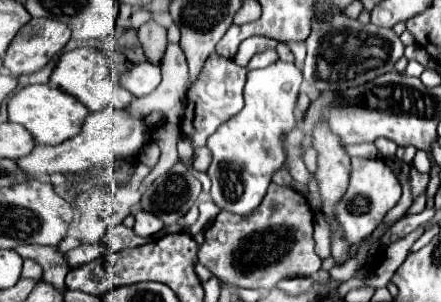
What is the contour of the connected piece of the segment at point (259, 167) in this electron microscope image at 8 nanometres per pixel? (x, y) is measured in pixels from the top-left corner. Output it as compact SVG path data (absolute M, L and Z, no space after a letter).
M277 61L269 67L255 69L247 73L247 83L243 89L245 107L225 121L207 141L213 153L213 161L207 169L213 187L213 203L235 215L249 215L263 201L271 175L283 165L283 141L281 135L295 127L295 101L303 77L293 63Z

